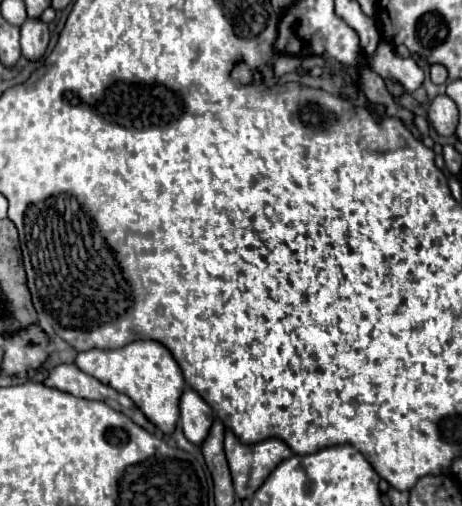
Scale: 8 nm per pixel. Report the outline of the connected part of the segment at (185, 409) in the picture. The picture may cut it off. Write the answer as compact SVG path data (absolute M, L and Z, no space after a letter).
M187 388L179 400L179 412L187 440L193 444L201 444L215 420L211 406L207 406L207 402L195 390Z

